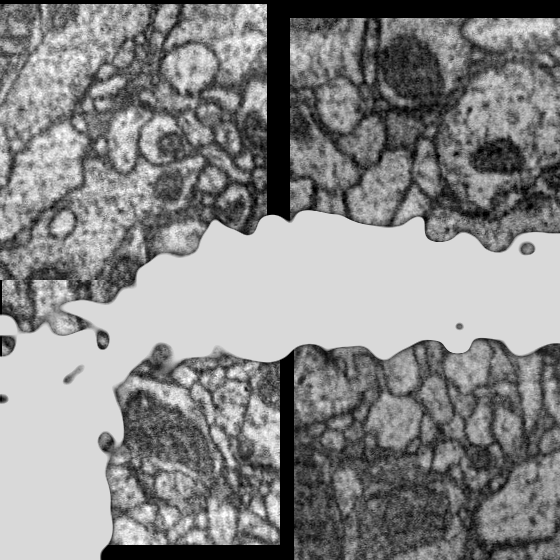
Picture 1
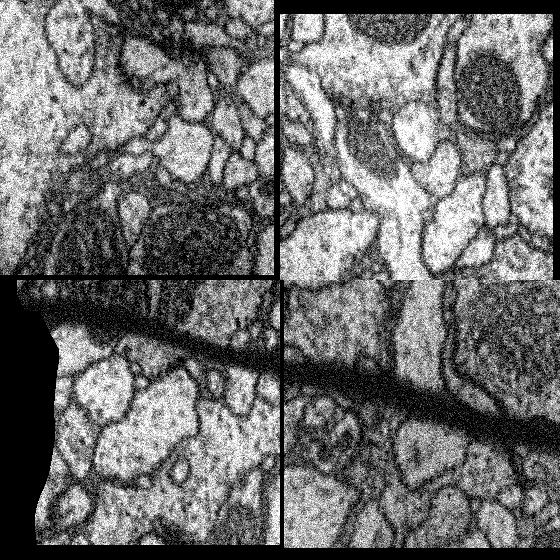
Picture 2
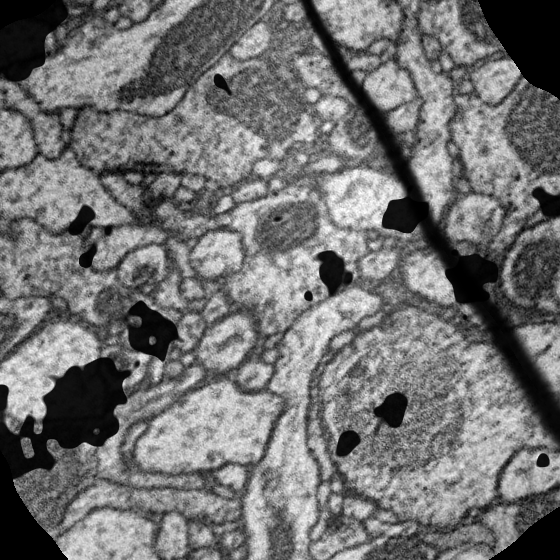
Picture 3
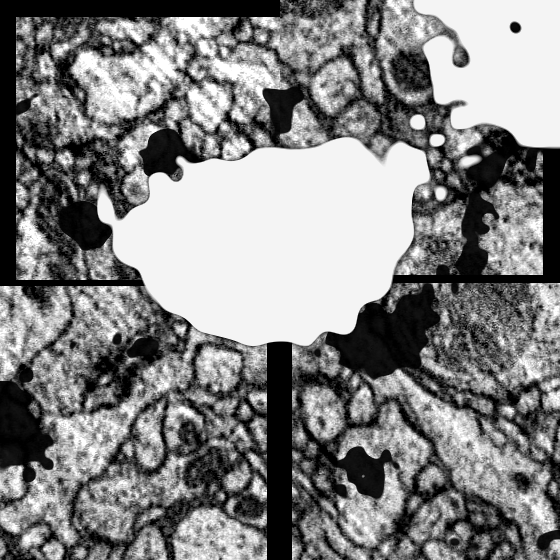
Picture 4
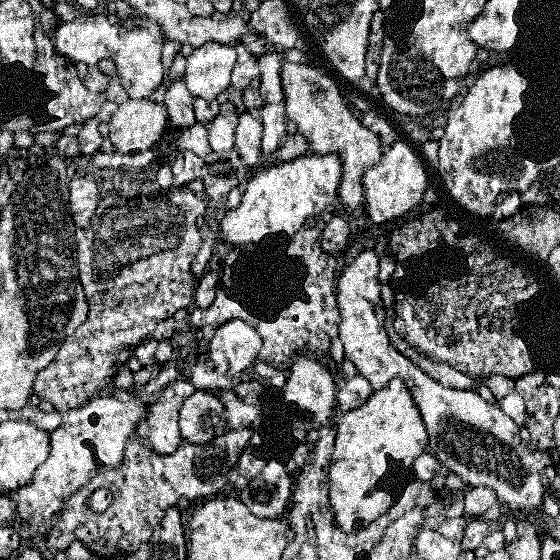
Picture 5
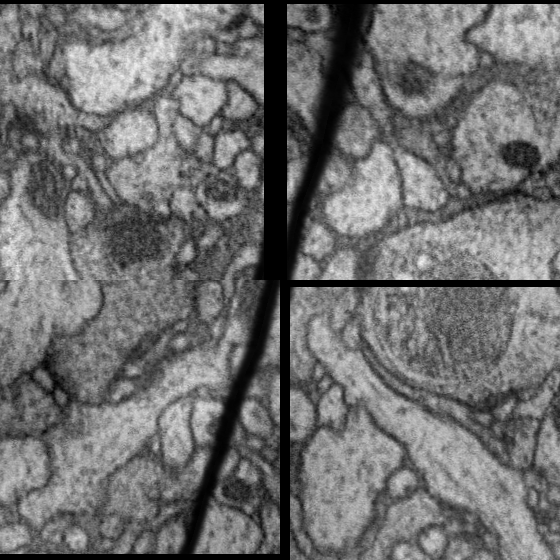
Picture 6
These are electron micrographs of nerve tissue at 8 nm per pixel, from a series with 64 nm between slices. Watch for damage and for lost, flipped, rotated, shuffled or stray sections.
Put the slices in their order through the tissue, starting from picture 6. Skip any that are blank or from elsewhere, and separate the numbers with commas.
6, 4, 3, 5, 1, 2

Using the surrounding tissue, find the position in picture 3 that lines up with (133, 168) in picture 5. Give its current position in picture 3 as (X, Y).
(304, 62)

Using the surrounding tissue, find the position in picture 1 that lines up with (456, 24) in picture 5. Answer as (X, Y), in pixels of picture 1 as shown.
(450, 26)

